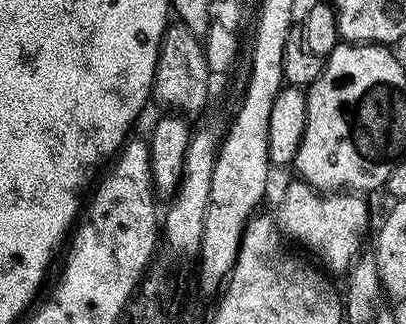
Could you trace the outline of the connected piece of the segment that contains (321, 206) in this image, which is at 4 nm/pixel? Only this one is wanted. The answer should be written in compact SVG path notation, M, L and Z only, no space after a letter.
M294 180L281 198L281 207L275 213L275 221L286 239L294 238L299 245L306 246L326 271L345 272L353 266L361 241L369 230L369 206L361 198L364 197L353 192L324 194L303 181Z

